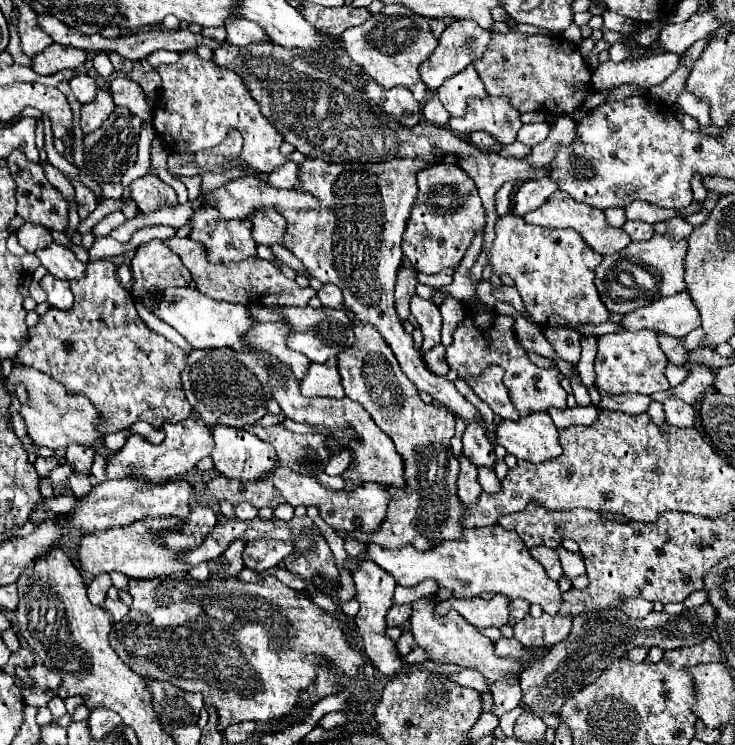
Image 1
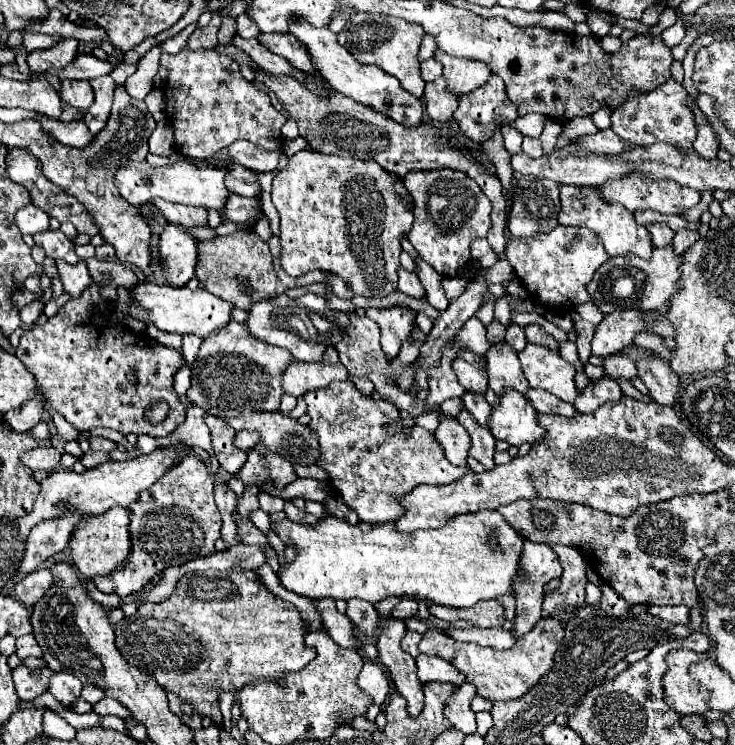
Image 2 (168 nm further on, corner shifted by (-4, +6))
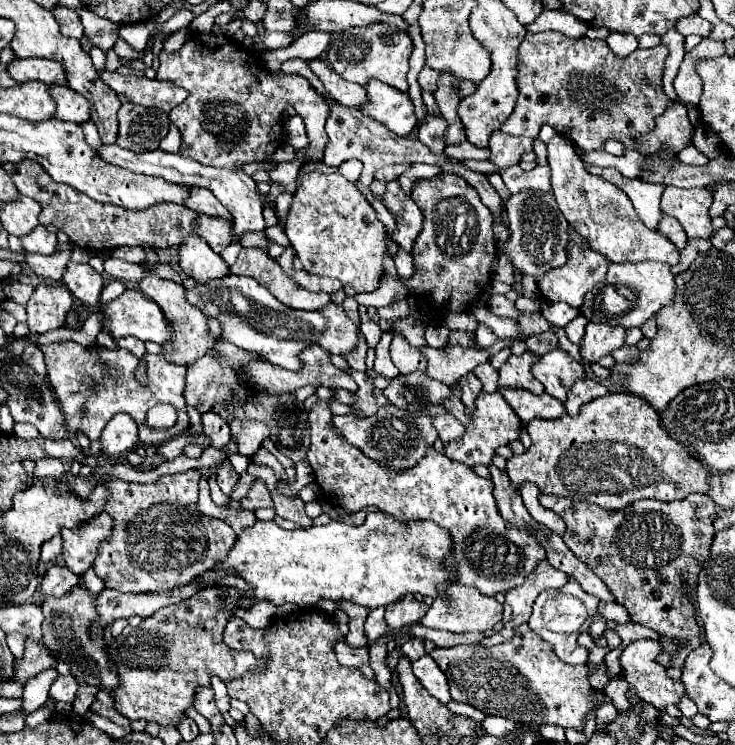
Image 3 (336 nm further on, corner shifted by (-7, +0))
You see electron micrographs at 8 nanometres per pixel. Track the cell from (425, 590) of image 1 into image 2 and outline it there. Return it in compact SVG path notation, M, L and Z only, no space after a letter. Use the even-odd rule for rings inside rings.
M390 596L390 598L386 598L384 602L378 602L374 608L376 608L376 612L378 612L378 616L380 616L380 618L388 618L388 616L390 616L390 612L392 612L392 608L394 608L398 602L400 602L400 598Z

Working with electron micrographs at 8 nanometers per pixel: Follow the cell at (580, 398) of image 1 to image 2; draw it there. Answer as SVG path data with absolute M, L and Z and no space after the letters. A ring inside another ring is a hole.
M526 324L526 326L524 326L524 332L526 332L528 342L546 346L546 348L550 348L550 350L558 350L558 342L556 342L550 334L546 334L538 324Z

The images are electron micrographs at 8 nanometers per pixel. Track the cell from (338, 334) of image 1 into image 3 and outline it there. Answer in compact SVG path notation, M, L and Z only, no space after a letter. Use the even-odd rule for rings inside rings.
M227 274L227 276L219 278L219 280L211 280L207 284L197 284L195 290L187 290L187 298L201 312L205 312L205 314L209 314L209 316L213 316L213 318L217 318L221 322L221 326L223 326L223 334L221 336L223 338L227 338L229 342L233 342L235 346L239 346L243 350L257 352L267 362L277 364L277 366L287 368L287 370L299 370L303 366L299 354L307 346L317 344L317 340L321 338L321 334L327 328L327 318L321 312L315 312L315 310L295 310L295 308L289 308L289 306L281 304L277 298L273 298L261 284L257 284L249 276Z

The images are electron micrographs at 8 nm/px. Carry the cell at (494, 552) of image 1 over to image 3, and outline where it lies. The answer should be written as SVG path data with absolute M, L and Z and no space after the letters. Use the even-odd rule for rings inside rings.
M373 512L373 514L367 514L367 520L363 526L349 526L345 522L329 522L325 526L311 526L311 528L299 528L299 530L283 530L279 528L275 522L263 522L263 520L257 520L253 526L245 528L243 534L237 538L237 542L233 544L227 560L219 562L213 570L235 570L237 576L245 578L251 586L253 586L253 592L251 596L249 594L243 594L241 598L241 608L249 608L253 606L255 602L259 600L267 600L271 604L297 604L297 606L315 606L321 598L325 600L349 600L349 602L355 602L355 604L361 604L361 606L367 606L367 608L377 608L377 606L387 606L391 602L397 602L401 596L405 596L407 592L409 594L421 594L421 596L429 596L429 598L441 598L441 600L449 600L449 594L447 592L441 592L439 590L439 584L457 584L457 570L455 570L455 558L453 558L453 538L451 538L451 532L447 528L441 528L437 526L435 522L429 522L429 520L417 520L417 522L399 522L397 518L393 518L391 514L385 514L385 512Z

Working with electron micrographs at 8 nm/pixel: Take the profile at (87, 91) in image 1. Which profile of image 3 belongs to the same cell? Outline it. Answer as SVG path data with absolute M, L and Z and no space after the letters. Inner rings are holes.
M57 84L49 86L49 94L57 102L55 118L75 122L75 124L83 124L83 122L87 122L91 118L89 100L83 98L81 94L77 94L75 90L71 90L69 86L57 86Z

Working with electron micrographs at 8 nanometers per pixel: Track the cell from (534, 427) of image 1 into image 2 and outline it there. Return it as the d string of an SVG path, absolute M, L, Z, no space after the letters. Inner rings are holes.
M504 388L498 406L492 408L488 430L496 440L506 440L514 446L524 442L534 444L544 438L544 428L536 420L536 410L520 392L512 388Z

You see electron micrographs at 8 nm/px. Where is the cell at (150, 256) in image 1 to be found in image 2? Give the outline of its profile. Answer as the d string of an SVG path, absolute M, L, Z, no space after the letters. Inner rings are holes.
M168 224L160 236L160 256L174 287L185 287L196 276L198 242L180 226Z

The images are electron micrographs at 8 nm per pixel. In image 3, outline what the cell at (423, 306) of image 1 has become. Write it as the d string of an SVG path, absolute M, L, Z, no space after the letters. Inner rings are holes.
M399 248L399 254L395 256L395 266L397 266L397 274L403 278L403 280L409 280L415 270L413 270L413 256L405 250Z

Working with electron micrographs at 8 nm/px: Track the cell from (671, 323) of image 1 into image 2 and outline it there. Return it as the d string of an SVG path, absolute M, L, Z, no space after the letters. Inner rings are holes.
M624 310L606 314L592 338L592 354L608 356L630 346L638 332L644 332L646 324L640 310Z

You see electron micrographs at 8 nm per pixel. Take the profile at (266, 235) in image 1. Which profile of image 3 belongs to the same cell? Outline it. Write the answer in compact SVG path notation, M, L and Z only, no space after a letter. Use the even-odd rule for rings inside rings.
M195 188L191 190L191 198L187 200L187 208L211 216L211 218L223 218L227 222L233 222L233 214L229 212L227 206L223 206L213 194L211 190L203 190L203 188Z

